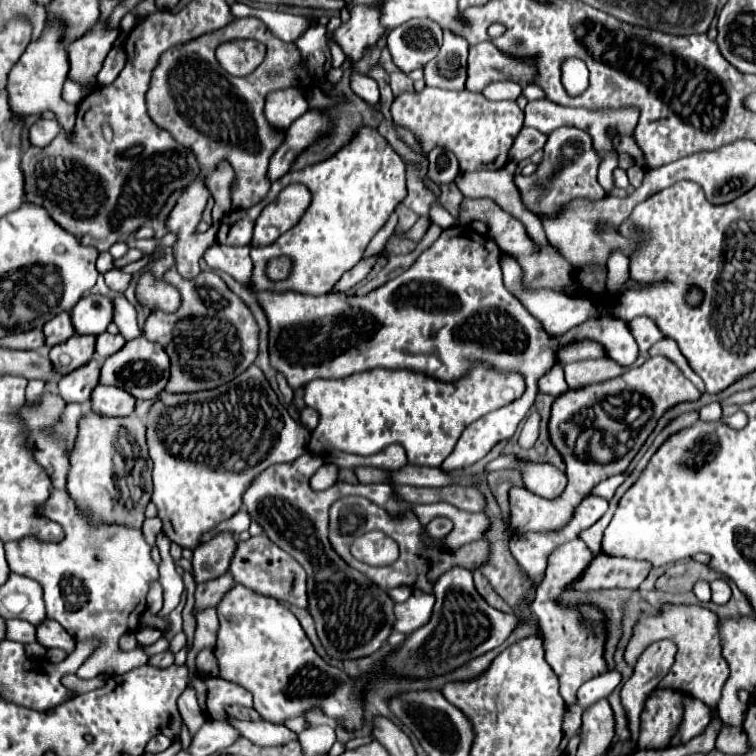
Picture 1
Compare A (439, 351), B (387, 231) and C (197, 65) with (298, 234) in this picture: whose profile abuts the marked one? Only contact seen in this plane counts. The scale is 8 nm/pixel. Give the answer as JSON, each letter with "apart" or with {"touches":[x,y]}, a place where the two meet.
{"A":{"touches":[268,289]},"B":{"touches":[376,232]},"C":{"touches":[257,203]}}

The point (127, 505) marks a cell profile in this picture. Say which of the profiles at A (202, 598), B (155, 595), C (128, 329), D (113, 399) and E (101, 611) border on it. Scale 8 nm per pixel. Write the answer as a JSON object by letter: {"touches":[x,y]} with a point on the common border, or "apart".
{"A":"apart","B":"apart","C":"apart","D":{"touches":[108,417]},"E":{"touches":[101,523]}}

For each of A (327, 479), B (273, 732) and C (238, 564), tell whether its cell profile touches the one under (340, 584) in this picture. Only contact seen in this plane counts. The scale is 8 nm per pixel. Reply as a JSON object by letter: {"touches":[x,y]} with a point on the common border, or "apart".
{"A":{"touches":[319,490]},"B":"apart","C":{"touches":[295,560]}}

